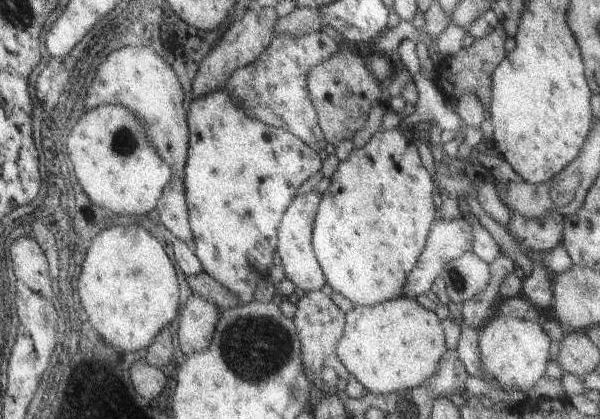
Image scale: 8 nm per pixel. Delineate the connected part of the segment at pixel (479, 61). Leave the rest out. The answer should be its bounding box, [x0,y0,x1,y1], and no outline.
[432,24,507,118]

